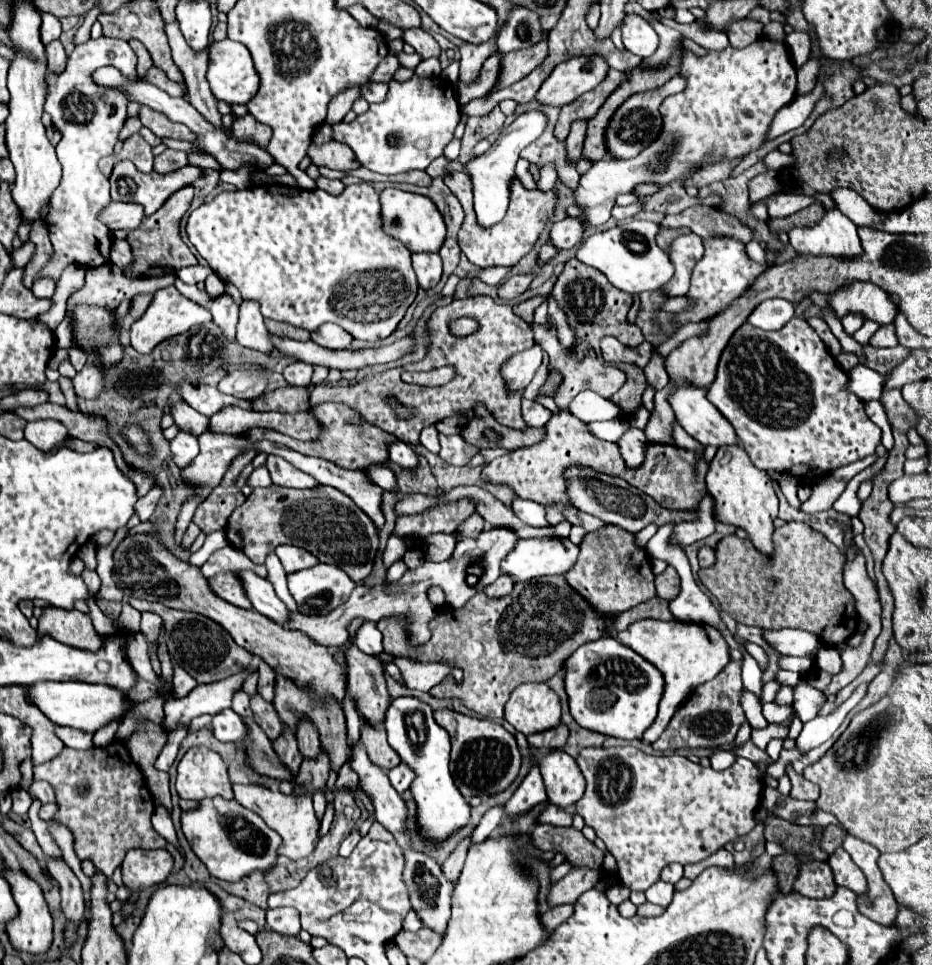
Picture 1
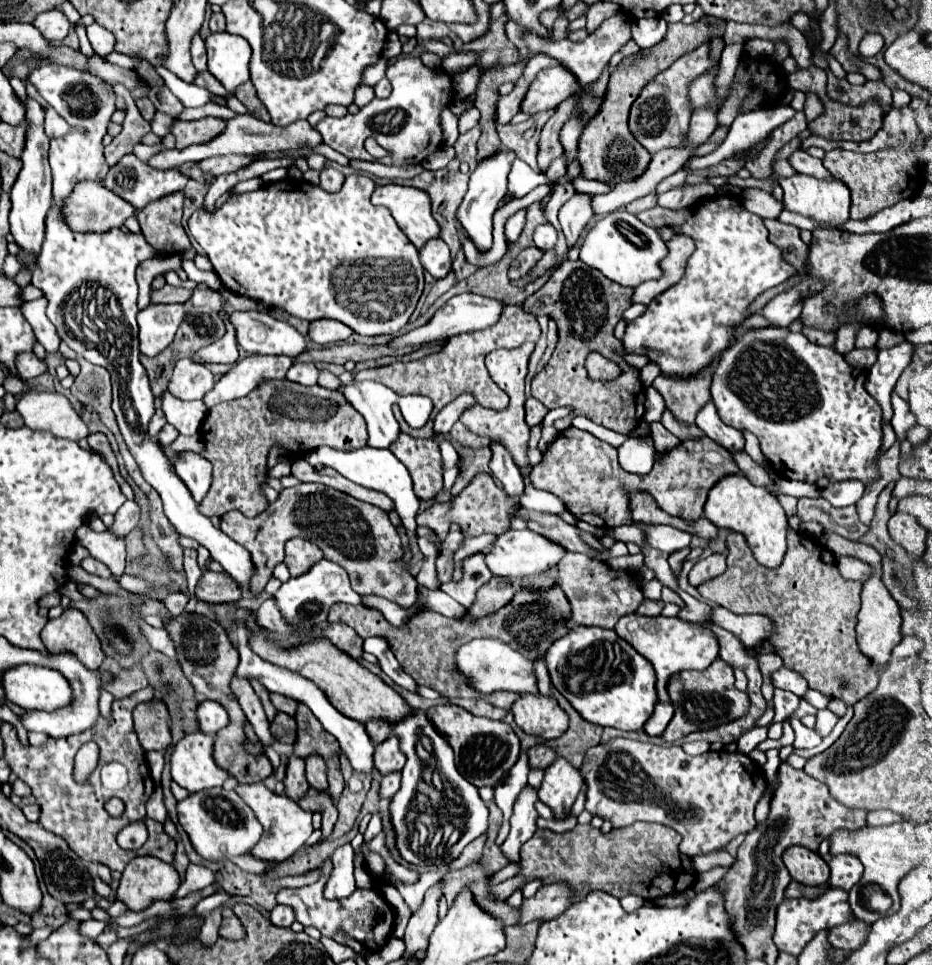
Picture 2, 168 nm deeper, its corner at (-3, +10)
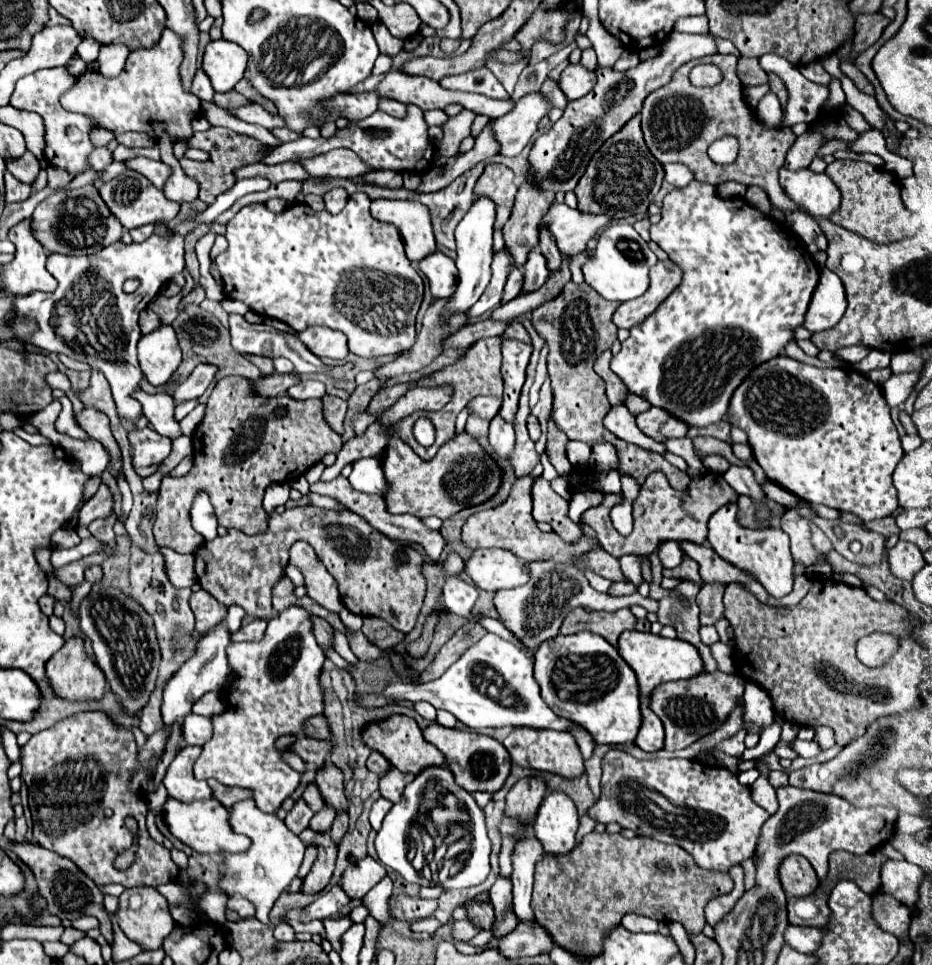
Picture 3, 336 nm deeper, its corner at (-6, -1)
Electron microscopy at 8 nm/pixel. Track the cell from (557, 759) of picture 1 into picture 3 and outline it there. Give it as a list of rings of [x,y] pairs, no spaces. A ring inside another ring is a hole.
[[[550,791],[534,819],[534,833],[542,841],[546,853],[562,855],[576,845],[578,809],[570,795],[562,791]]]

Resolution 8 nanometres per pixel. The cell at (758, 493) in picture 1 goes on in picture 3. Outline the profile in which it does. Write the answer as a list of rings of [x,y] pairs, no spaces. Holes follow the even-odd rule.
[[[728,503],[718,509],[708,521],[708,543],[726,561],[734,563],[742,571],[750,571],[772,597],[784,597],[792,591],[794,561],[790,553],[790,537],[778,527],[748,529],[738,521],[738,503]]]

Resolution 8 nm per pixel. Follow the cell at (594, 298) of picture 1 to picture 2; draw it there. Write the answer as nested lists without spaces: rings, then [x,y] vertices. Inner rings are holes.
[[[567,260],[557,268],[551,278],[535,292],[531,294],[523,310],[529,314],[547,314],[557,322],[559,328],[559,342],[557,348],[543,368],[533,378],[531,392],[537,400],[541,400],[549,410],[571,406],[573,414],[555,420],[555,428],[569,428],[571,420],[575,416],[587,416],[595,424],[601,424],[609,430],[615,430],[619,434],[631,434],[637,424],[643,420],[645,414],[645,388],[639,380],[639,370],[625,364],[621,342],[613,336],[615,324],[621,320],[621,314],[631,306],[631,288],[621,288],[619,284],[613,284],[611,280],[605,280],[601,272],[595,272],[581,260],[571,262]],[[599,352],[601,356],[617,358],[621,376],[613,382],[595,382],[589,378],[585,360],[587,354]]]

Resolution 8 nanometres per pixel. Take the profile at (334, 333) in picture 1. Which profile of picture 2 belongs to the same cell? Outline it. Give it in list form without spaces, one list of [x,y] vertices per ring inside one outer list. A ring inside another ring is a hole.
[[[313,320],[309,326],[309,338],[321,346],[345,342],[351,334],[353,330],[349,326],[335,320]]]

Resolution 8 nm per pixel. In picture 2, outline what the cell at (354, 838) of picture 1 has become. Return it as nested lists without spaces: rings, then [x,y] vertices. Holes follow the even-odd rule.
[[[345,844],[337,848],[331,856],[331,876],[325,884],[325,898],[327,900],[337,900],[351,896],[355,892],[355,878],[353,878],[353,848],[351,844]]]

